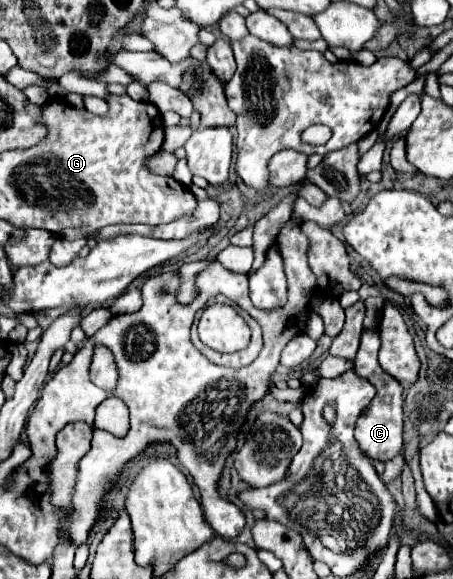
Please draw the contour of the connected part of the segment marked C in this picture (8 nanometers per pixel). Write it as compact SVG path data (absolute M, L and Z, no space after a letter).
M363 331L361 337L361 347L357 351L355 357L355 371L359 375L363 375L369 383L375 385L377 389L371 405L365 409L365 413L361 413L361 417L357 419L357 429L355 429L355 439L359 441L361 449L365 451L365 455L369 455L369 459L379 459L379 461L389 461L395 455L401 453L403 449L403 385L395 381L395 377L389 377L389 373L385 373L377 361L377 353L379 353L379 331Z

